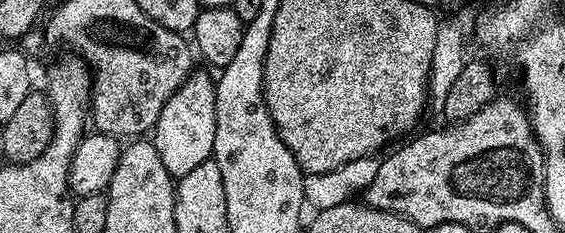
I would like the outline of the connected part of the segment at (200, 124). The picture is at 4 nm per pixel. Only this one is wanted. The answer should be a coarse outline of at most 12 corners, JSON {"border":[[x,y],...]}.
{"border":[[215,79],[165,101],[153,142],[172,180],[212,158]]}

